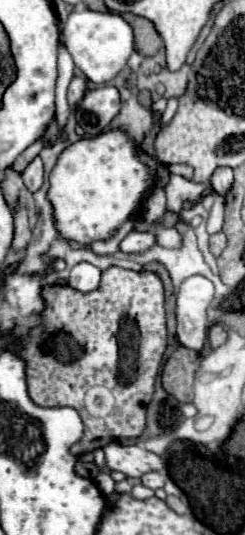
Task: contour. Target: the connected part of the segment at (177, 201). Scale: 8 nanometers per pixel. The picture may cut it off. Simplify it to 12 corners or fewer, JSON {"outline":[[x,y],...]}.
{"outline":[[171,176],[165,186],[167,210],[179,214],[183,202],[199,200],[207,184]]}

